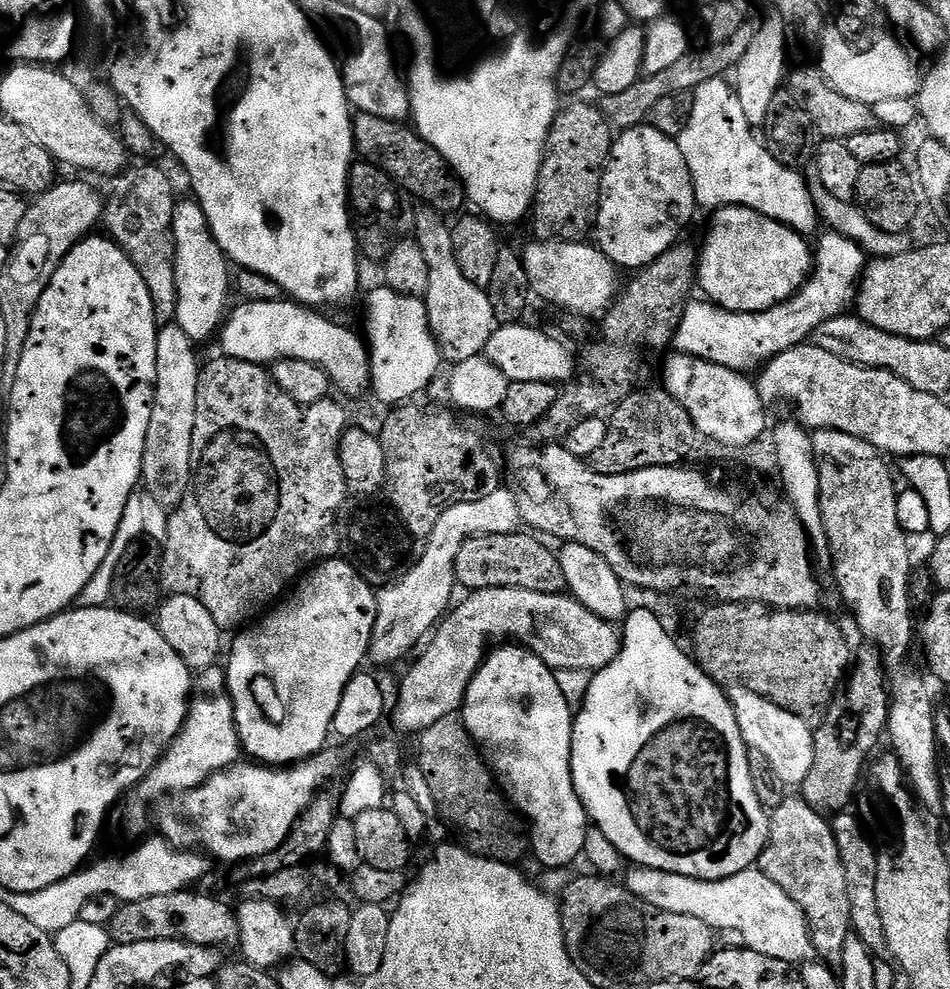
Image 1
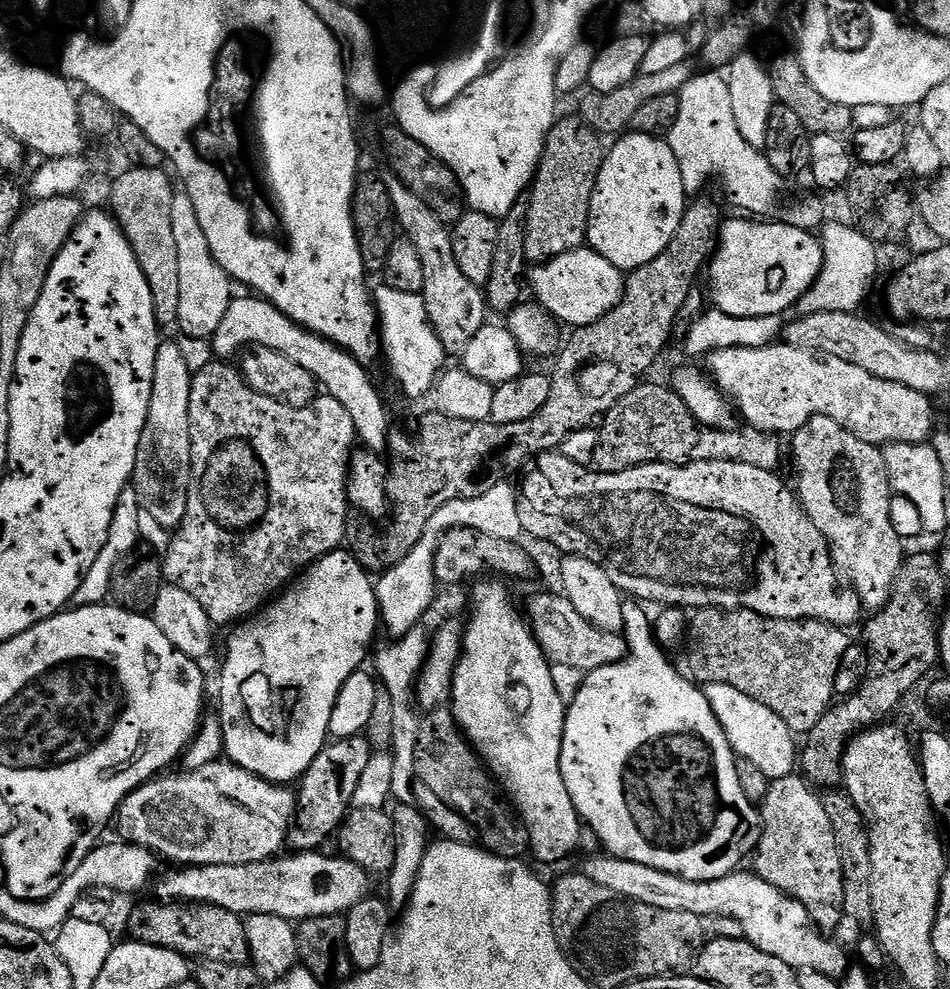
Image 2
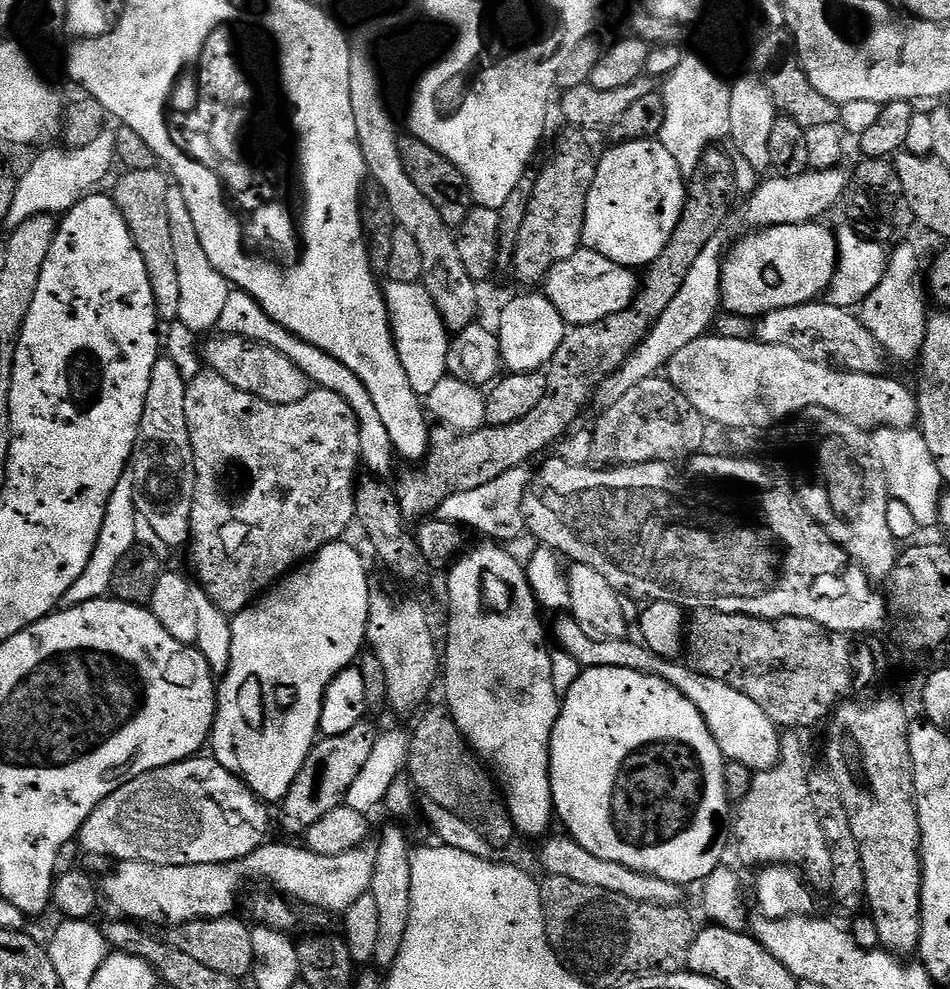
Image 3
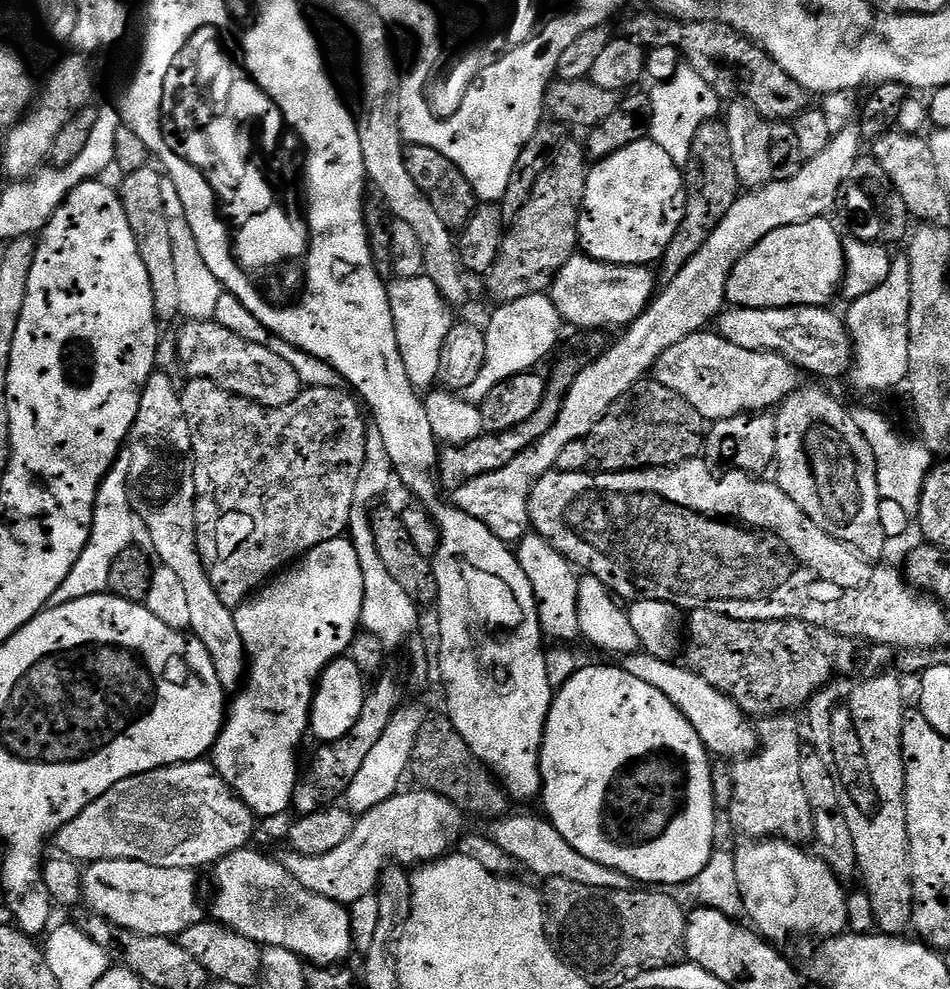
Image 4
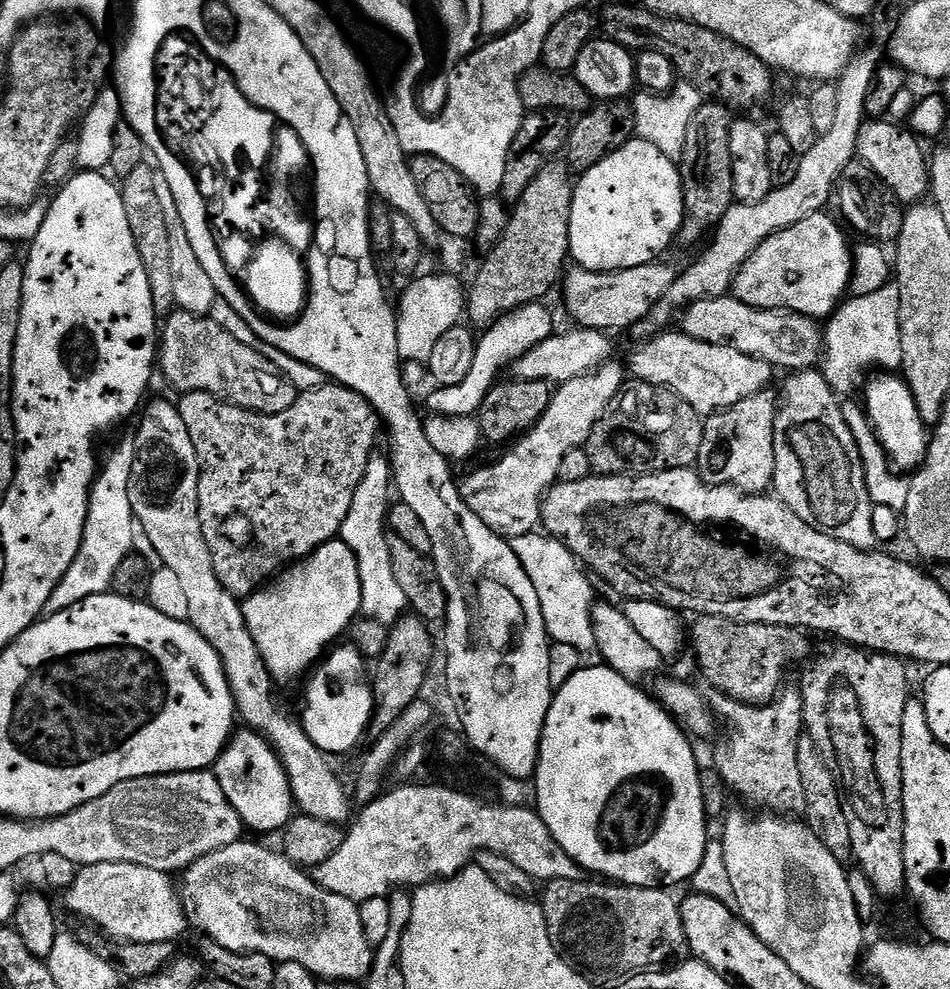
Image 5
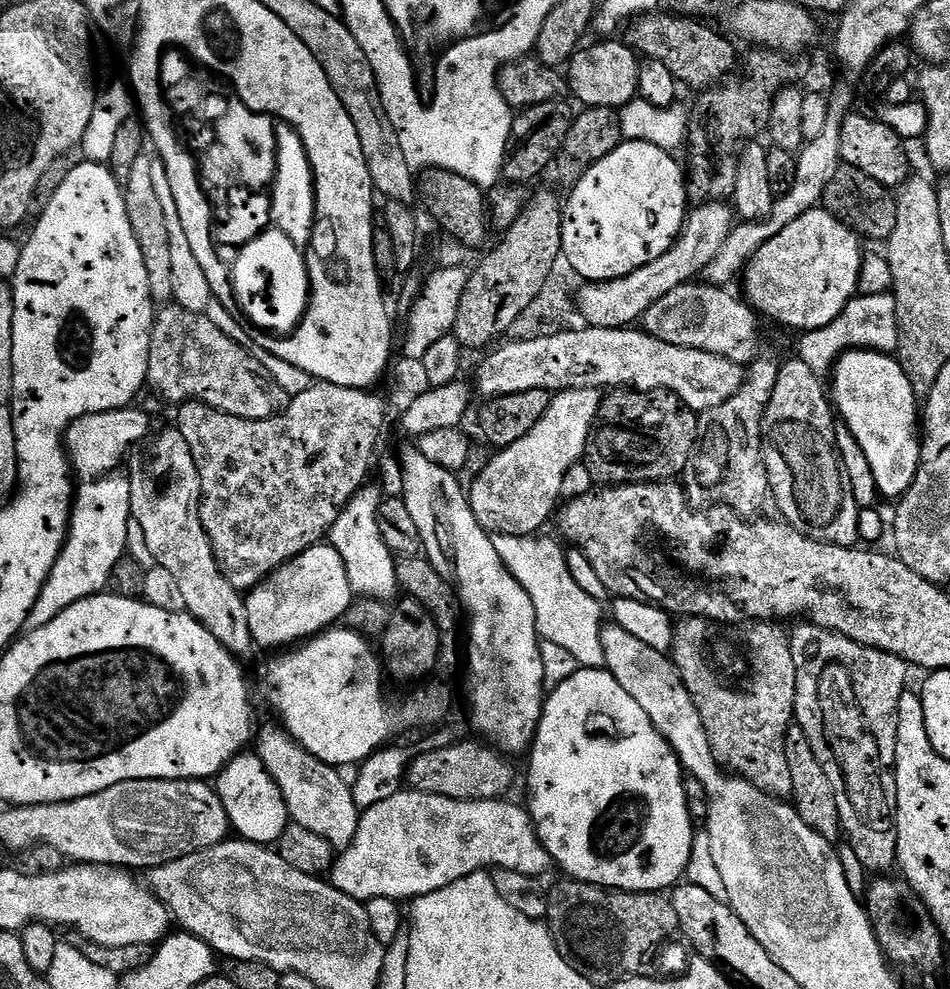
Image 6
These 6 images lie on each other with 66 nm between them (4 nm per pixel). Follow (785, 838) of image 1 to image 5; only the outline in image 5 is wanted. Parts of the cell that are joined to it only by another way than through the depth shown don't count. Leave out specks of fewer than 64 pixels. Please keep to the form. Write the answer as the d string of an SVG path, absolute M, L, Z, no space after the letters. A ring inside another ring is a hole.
M785 687L778 698L763 707L729 700L713 690L707 693L706 703L732 731L716 748L716 768L721 778L742 799L757 804L757 809L772 814L803 813L806 794L802 794L802 774L798 774L798 742L805 731L801 689Z

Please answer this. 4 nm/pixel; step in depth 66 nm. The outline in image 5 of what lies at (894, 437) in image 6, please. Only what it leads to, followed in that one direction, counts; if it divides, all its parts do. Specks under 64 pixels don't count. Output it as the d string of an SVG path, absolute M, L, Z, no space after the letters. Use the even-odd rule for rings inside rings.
M899 375L880 376L869 382L862 404L876 439L884 445L884 454L888 457L891 467L904 474L919 469L924 463L924 457L928 455L930 428L918 414L918 406L908 383Z

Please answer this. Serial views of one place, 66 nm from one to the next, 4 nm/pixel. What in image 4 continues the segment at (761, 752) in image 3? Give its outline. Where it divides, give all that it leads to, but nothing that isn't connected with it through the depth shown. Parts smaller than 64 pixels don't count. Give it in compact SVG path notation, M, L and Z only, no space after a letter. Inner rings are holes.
M641 650L623 657L624 671L634 674L634 678L642 678L654 690L662 690L674 706L678 706L686 719L698 730L698 736L707 746L709 753L716 758L747 758L757 751L758 732L753 721L745 715L744 709L724 692L720 692L705 678L694 673L687 666L670 660L659 660Z

